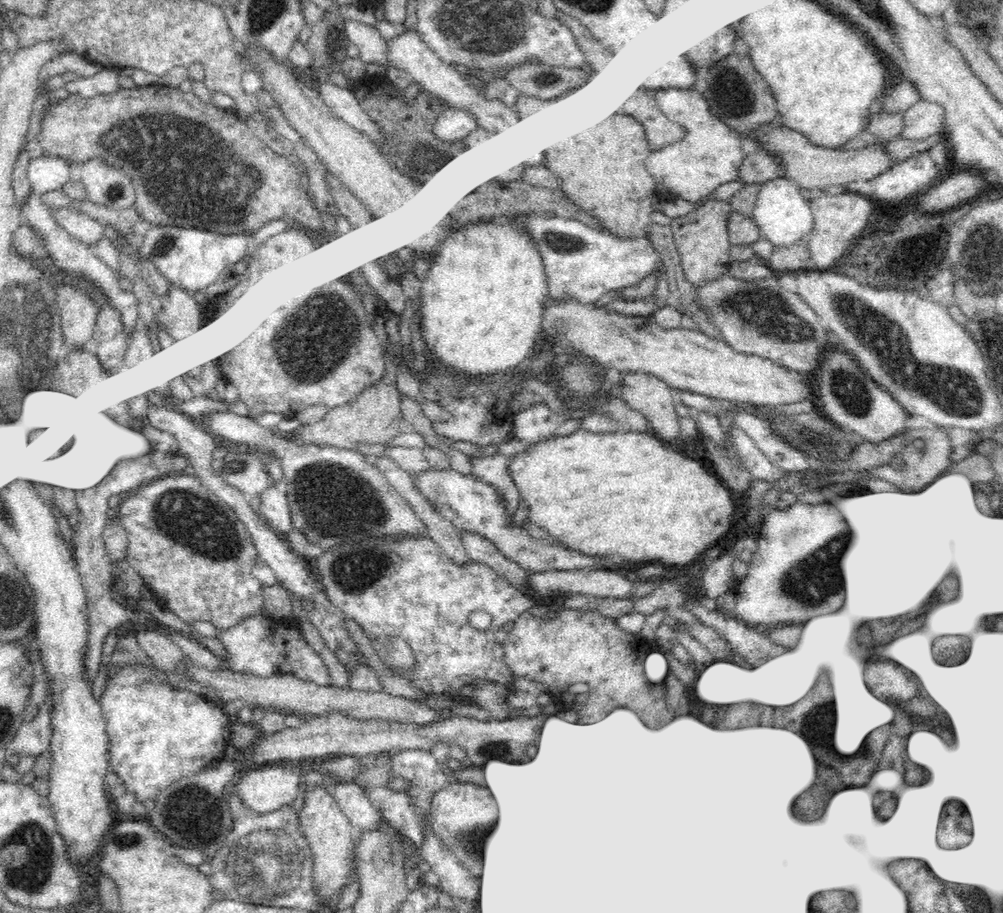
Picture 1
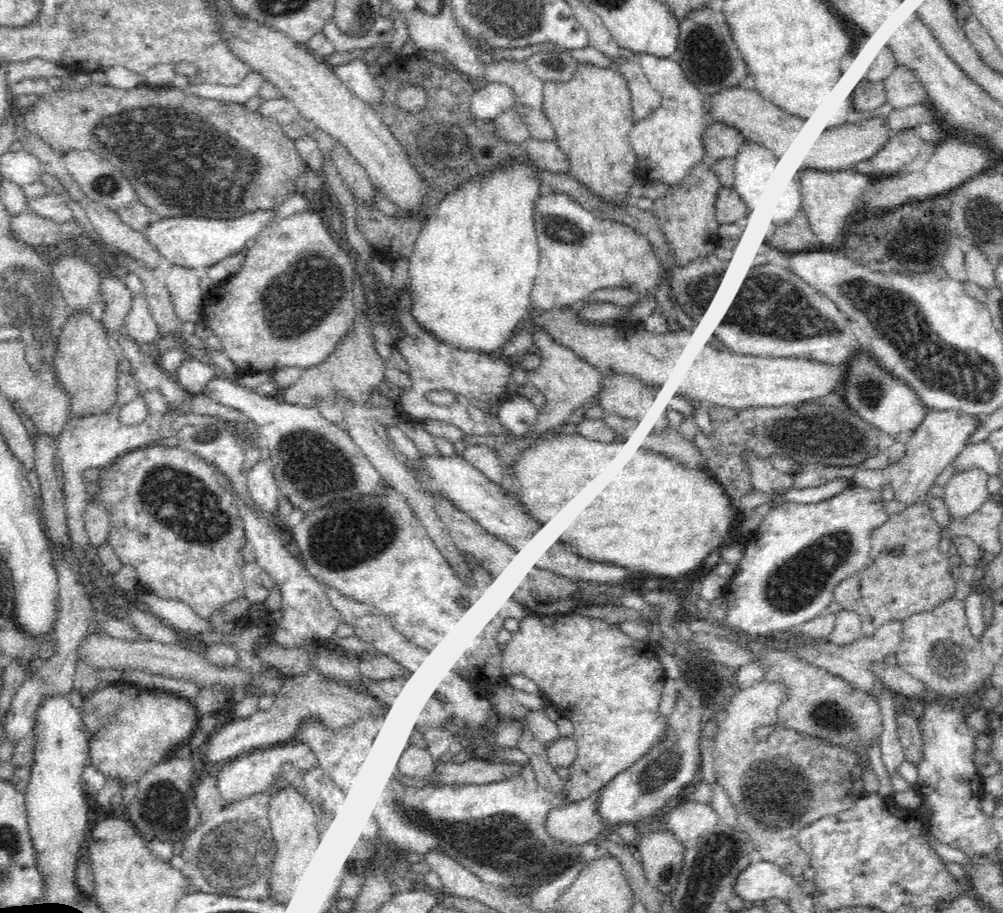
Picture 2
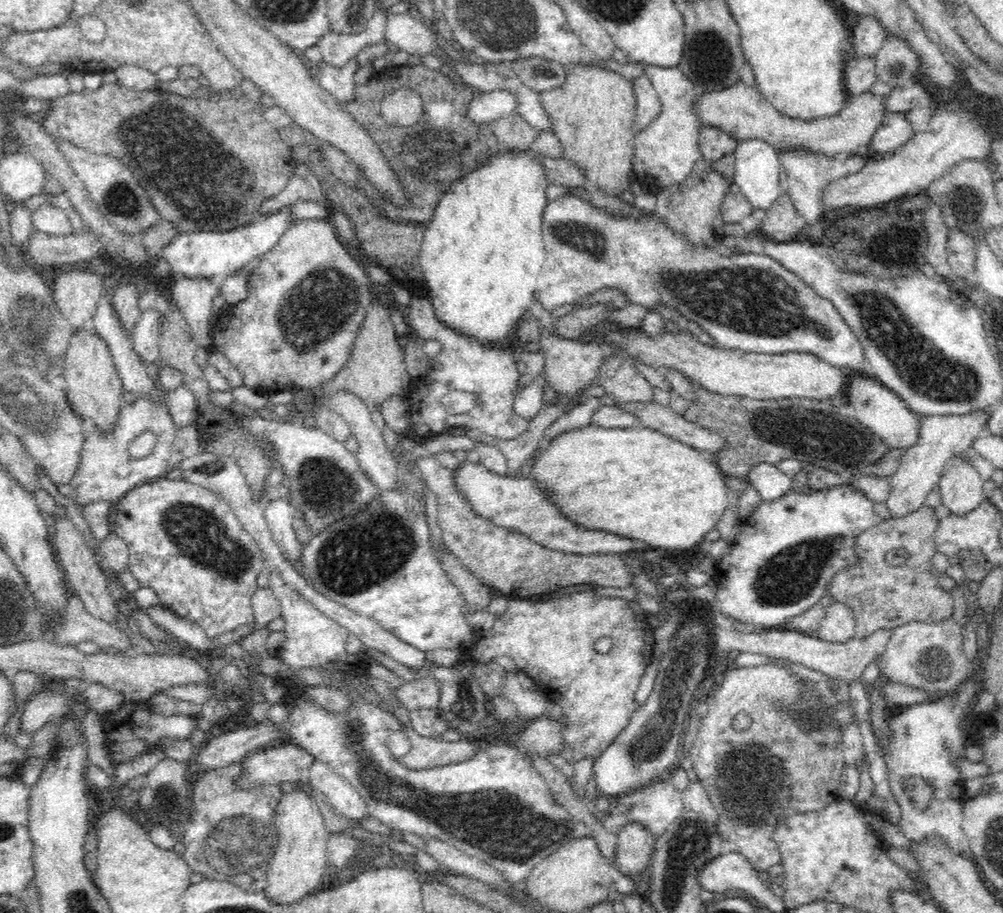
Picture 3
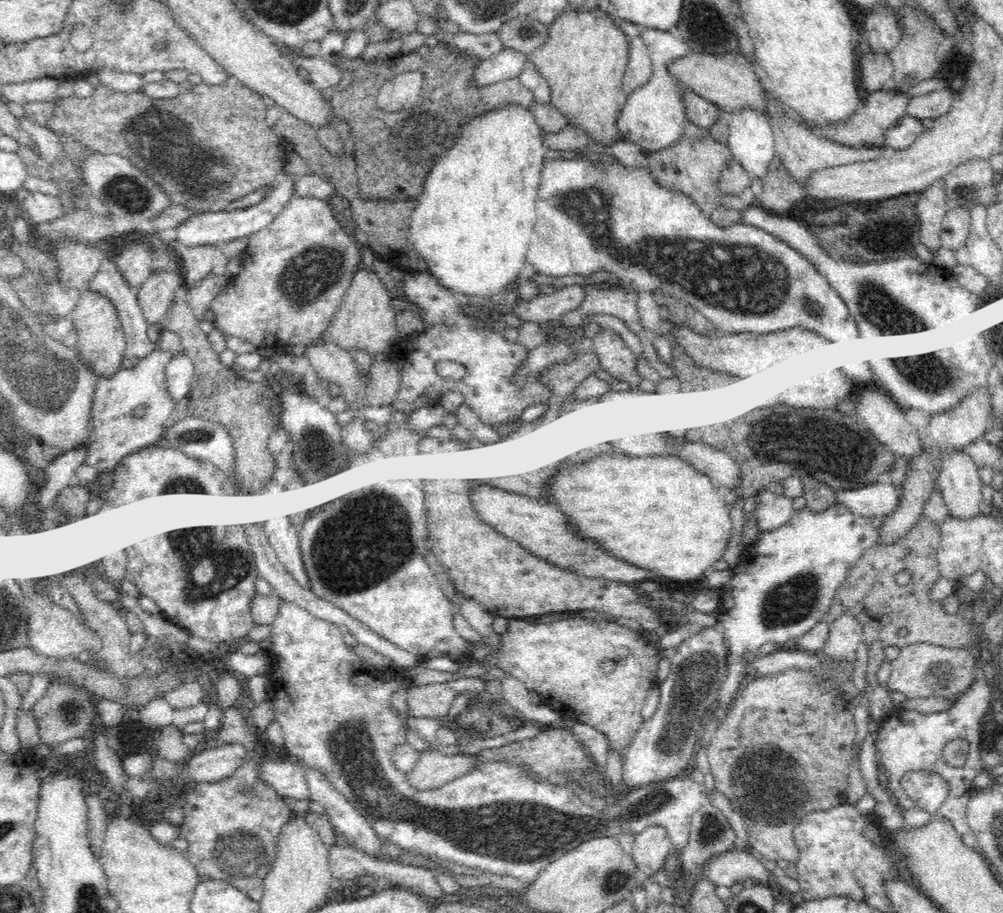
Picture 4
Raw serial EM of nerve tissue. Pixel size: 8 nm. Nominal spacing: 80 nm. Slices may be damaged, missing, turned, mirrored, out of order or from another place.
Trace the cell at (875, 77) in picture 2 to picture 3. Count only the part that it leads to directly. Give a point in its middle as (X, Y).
(869, 37)

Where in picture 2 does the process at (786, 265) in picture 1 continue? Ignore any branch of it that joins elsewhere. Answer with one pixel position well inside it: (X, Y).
(798, 236)

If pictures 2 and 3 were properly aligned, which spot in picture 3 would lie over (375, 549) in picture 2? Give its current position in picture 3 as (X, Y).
(380, 572)

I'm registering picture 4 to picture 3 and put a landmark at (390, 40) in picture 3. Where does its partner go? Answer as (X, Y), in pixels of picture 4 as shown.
(389, 33)

